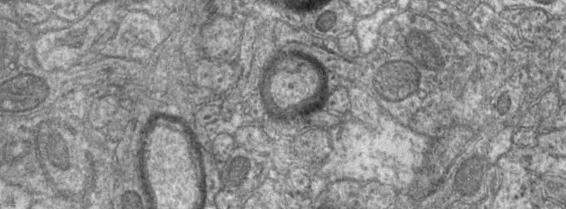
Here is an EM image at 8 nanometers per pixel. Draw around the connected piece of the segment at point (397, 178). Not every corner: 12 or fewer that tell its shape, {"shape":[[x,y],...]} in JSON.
{"shape":[[382,112],[328,130],[329,178],[411,192],[433,139]]}

